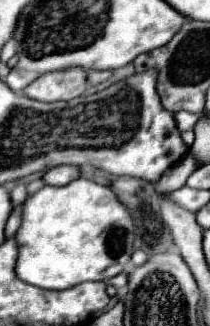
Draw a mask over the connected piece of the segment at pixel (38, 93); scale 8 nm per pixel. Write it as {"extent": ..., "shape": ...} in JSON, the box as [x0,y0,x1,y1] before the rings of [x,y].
{"extent":[22,69,88,103],"shape":[[[68,69],[68,71],[54,71],[42,75],[34,83],[30,83],[22,93],[30,99],[52,103],[52,101],[70,101],[82,95],[86,89],[88,89],[86,71]]]}

